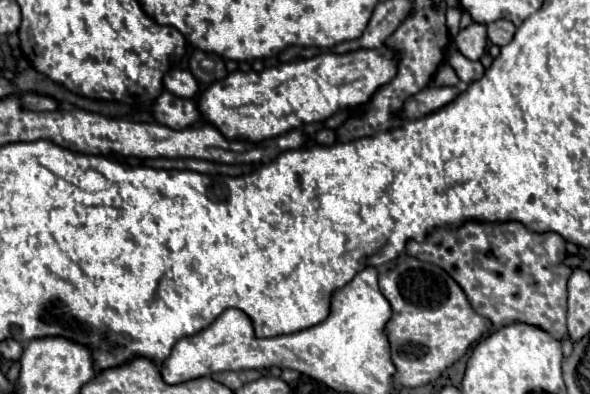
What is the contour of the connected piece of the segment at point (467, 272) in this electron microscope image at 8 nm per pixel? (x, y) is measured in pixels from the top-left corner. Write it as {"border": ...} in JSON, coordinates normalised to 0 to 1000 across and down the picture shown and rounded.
{"border":[[[786,563],[786,574],[773,579],[729,584],[719,614],[692,614],[688,624],[688,645],[719,665],[732,665],[766,695],[807,797],[820,802],[834,838],[864,817],[888,817],[922,832],[946,863],[953,863],[959,848],[959,716],[969,690],[953,670],[956,640],[959,624],[949,594],[908,594],[881,563]]]}

